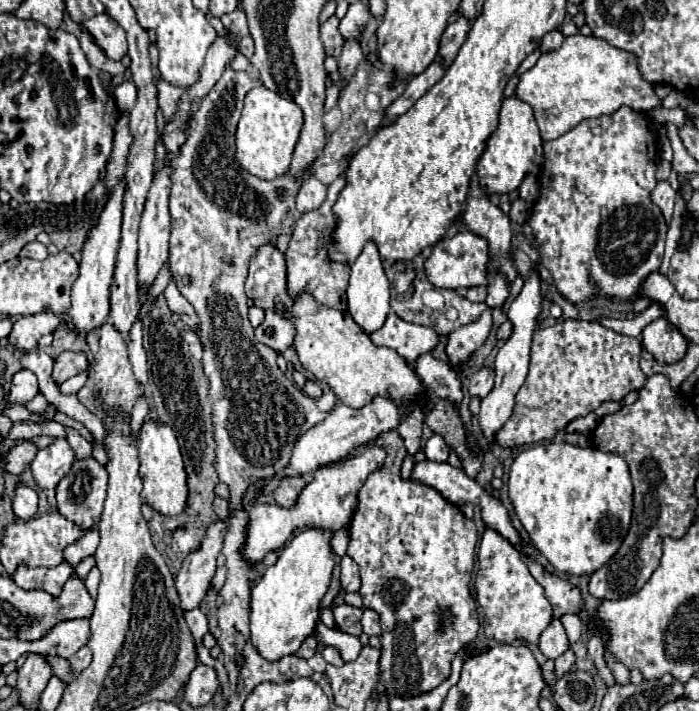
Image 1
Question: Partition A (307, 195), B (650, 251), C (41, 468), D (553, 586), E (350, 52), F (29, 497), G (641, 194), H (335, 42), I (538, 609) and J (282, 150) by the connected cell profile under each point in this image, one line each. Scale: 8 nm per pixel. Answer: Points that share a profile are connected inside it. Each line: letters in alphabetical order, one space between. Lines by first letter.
A
B G
C
D
E
F
H
I
J

